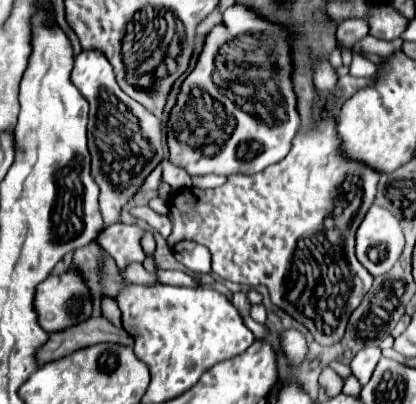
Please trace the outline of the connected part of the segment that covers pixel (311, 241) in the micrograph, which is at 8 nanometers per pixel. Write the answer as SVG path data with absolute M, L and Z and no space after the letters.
M349 73L339 78L332 95L318 91L312 103L314 119L310 127L296 133L292 151L280 163L270 165L256 175L230 175L228 181L216 189L192 189L192 197L184 197L184 193L190 191L180 191L170 201L168 215L174 225L172 235L168 237L170 247L182 239L206 245L212 253L212 271L218 277L250 287L266 285L272 303L306 325L320 345L334 345L342 339L350 313L360 305L372 285L372 275L354 255L354 235L376 197L382 173L364 163L352 161L340 151L342 141L336 131L336 117L348 97L374 81L375 74L357 77Z

